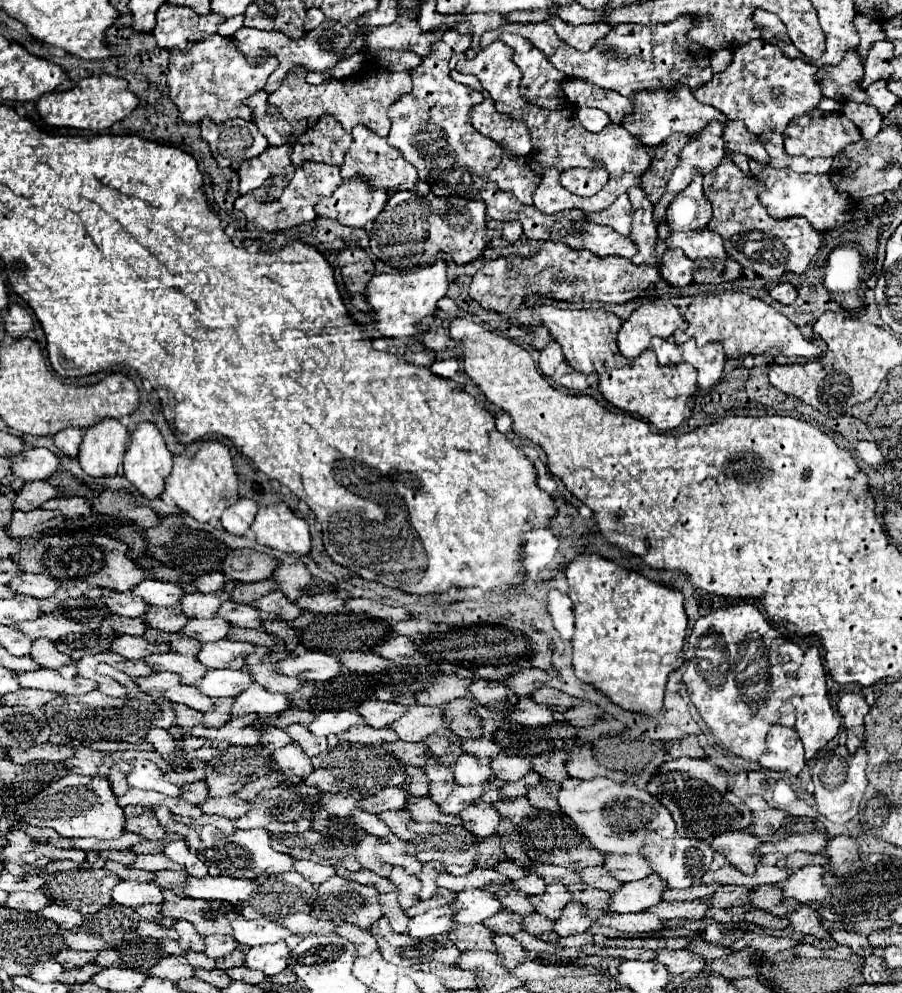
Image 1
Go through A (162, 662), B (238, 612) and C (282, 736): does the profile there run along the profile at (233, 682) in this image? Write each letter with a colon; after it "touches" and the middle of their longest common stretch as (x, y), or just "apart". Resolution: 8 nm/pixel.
A: touches (202, 676)
B: apart
C: apart

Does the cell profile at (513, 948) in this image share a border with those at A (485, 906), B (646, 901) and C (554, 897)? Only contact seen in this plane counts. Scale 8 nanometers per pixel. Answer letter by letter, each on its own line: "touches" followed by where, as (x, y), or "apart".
A: apart
B: apart
C: apart

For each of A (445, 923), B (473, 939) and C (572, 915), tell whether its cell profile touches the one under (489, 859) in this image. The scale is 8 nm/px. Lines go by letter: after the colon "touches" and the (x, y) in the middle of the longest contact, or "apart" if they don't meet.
A: apart
B: apart
C: apart

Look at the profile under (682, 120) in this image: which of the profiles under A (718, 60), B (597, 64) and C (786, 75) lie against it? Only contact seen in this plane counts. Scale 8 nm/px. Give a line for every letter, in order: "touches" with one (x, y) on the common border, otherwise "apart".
A: apart
B: touches (663, 88)
C: touches (709, 105)

